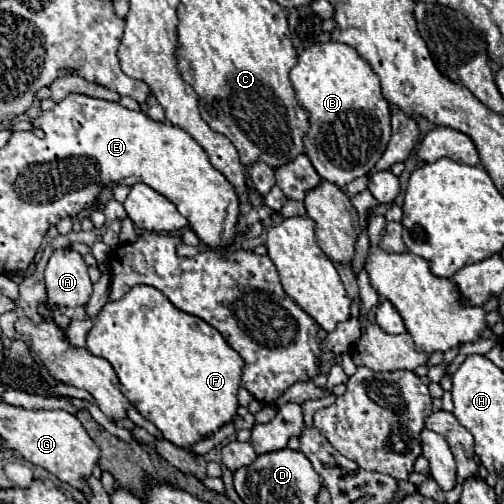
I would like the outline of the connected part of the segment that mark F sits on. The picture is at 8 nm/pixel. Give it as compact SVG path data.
M135 285L123 299L109 301L87 333L87 351L105 357L113 365L123 395L177 447L189 449L195 441L219 431L237 413L237 389L241 383L243 359L229 347L217 329L203 319L173 307L173 303L155 287Z

